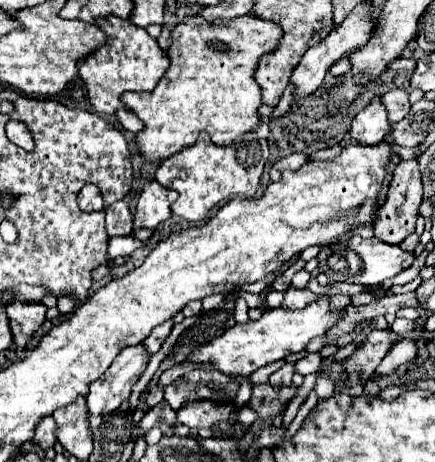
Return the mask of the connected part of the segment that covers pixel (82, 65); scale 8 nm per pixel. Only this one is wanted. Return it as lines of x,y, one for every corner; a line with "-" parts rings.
109,16
107,20
99,20
97,26
107,34
107,46
101,46
91,56
79,62
79,76
87,86
87,96
93,108
101,116
117,122
117,110
127,110
127,106
123,106
121,102
121,94
127,90
153,90
171,62
159,48
157,40
153,40
145,28
139,28
133,22
121,20
119,16

